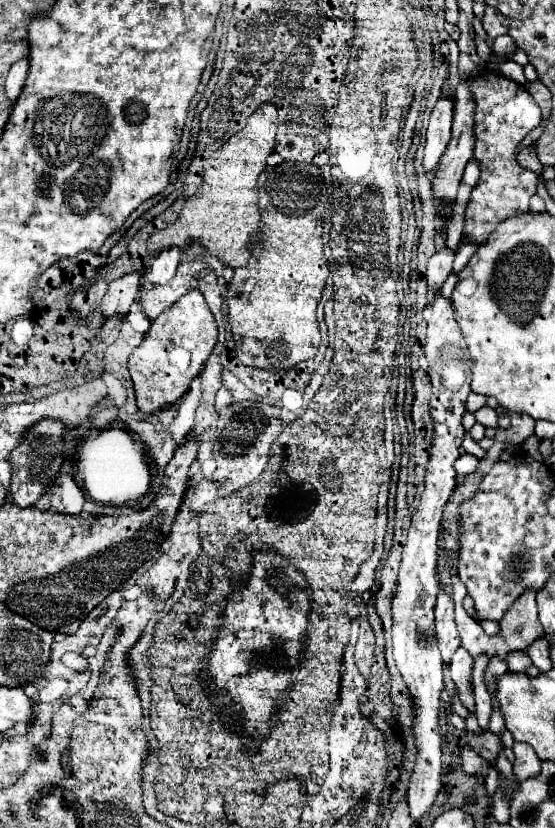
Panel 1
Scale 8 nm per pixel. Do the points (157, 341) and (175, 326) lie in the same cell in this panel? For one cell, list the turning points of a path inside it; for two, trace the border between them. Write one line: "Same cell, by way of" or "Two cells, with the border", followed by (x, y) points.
Same cell, by way of (164, 336)

